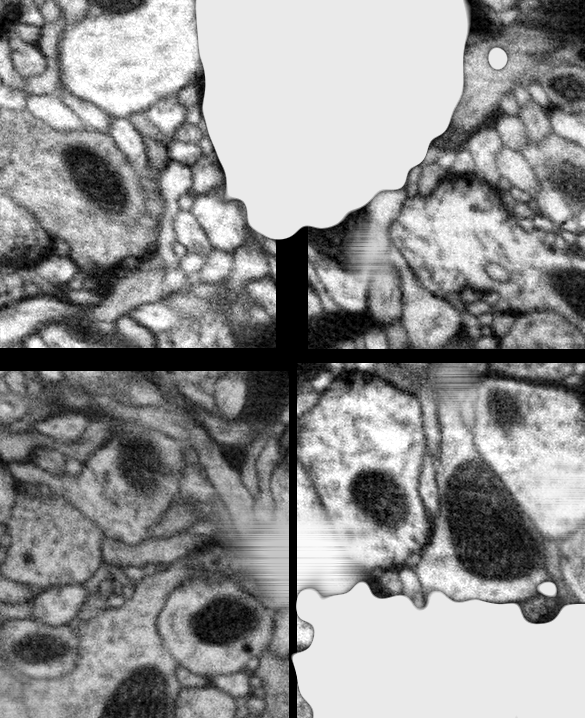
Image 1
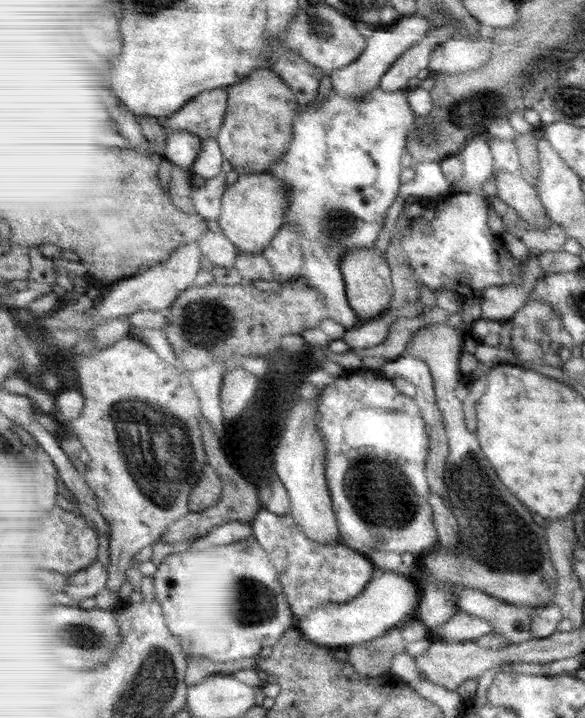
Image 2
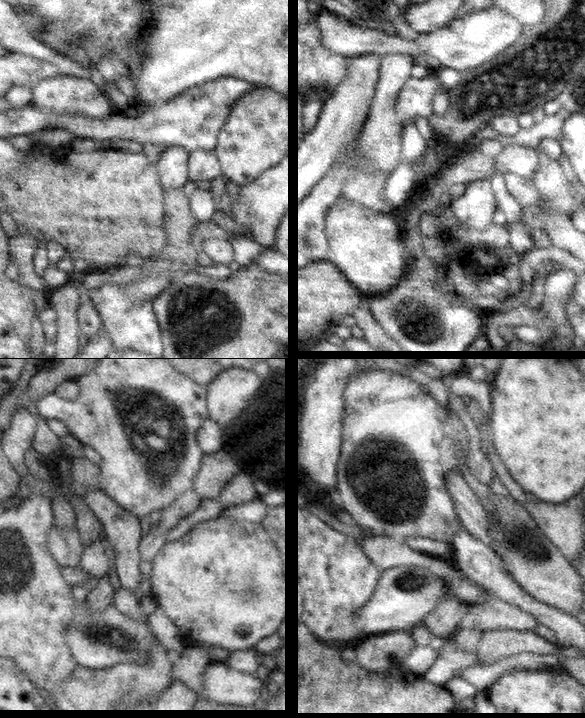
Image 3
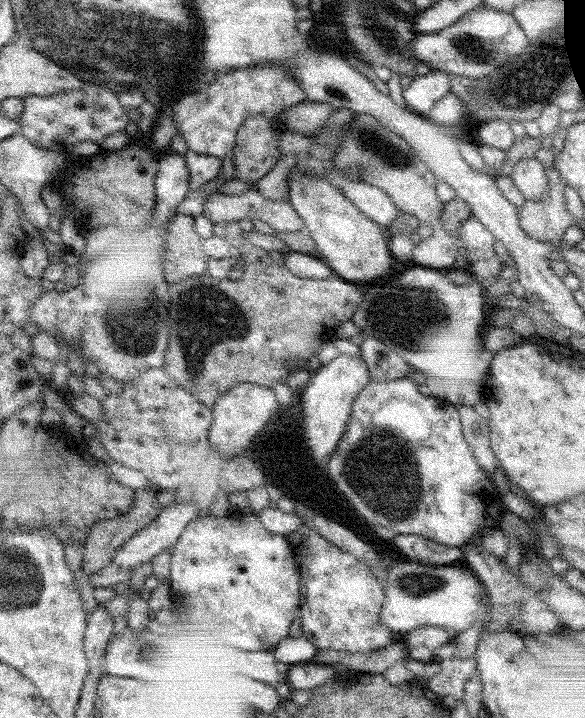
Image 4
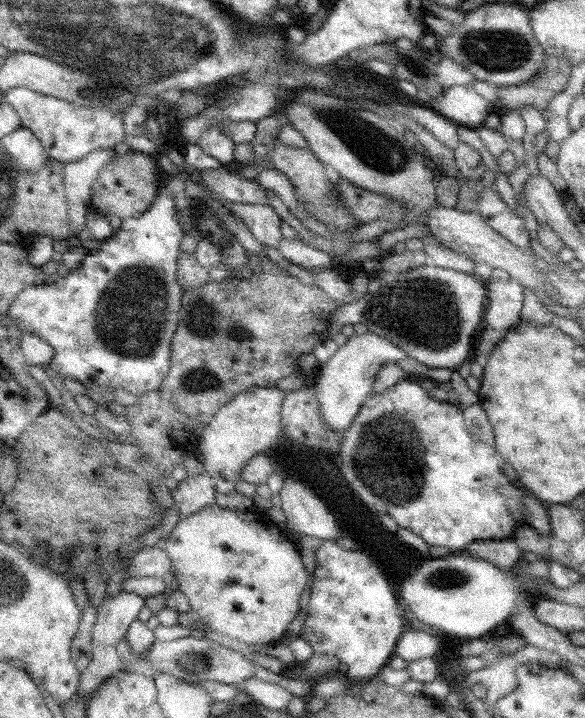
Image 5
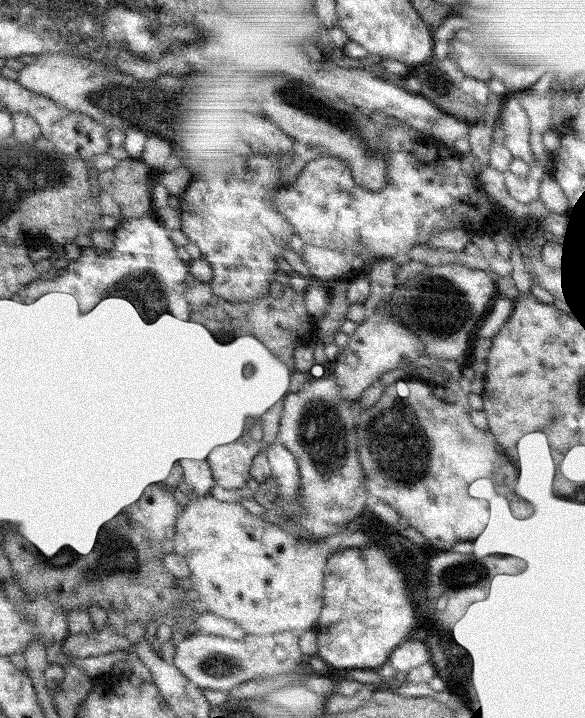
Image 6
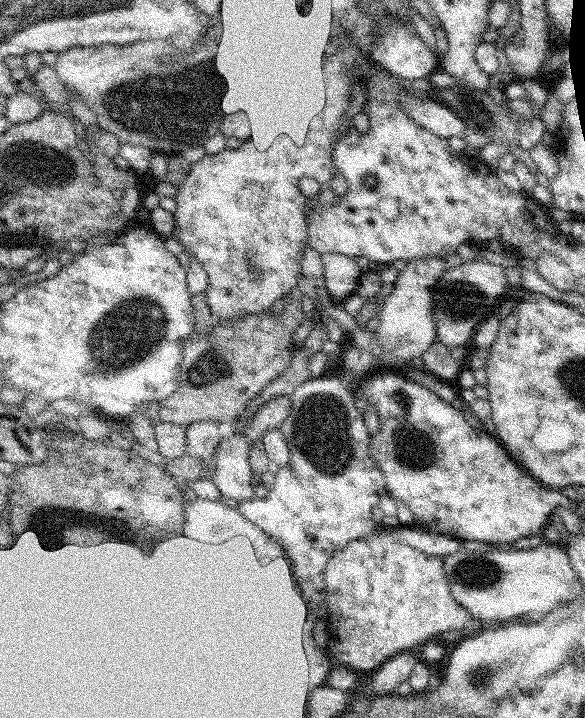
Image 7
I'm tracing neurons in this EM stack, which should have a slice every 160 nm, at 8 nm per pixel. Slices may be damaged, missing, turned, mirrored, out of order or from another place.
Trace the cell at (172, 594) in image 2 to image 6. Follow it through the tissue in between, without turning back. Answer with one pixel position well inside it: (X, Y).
(248, 570)

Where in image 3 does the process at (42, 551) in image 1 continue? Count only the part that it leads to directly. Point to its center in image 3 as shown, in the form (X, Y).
(68, 546)

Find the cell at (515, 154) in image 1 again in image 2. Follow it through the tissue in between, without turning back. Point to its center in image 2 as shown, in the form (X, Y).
(515, 190)

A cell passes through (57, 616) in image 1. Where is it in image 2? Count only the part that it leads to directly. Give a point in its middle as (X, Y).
(91, 583)

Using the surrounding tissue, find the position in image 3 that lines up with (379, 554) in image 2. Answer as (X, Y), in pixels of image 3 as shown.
(384, 548)

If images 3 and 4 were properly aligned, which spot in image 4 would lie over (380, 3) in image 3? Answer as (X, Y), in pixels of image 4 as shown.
(375, 12)

